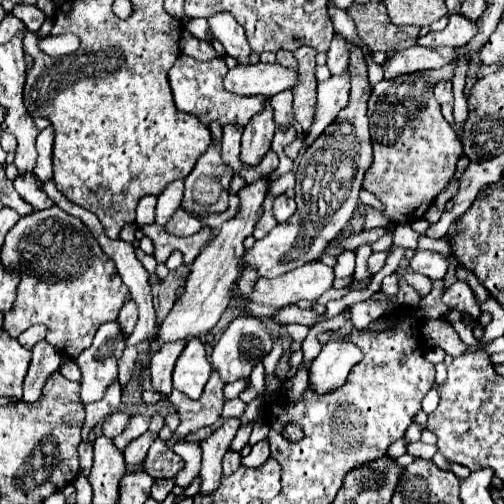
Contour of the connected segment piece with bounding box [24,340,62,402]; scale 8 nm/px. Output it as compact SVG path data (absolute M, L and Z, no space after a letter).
M40 340L32 348L30 370L24 380L24 402L36 402L40 398L46 380L50 378L50 374L58 372L60 364L62 364L62 354L48 340Z

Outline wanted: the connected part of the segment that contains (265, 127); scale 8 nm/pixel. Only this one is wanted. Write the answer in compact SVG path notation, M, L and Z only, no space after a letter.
M268 104L268 110L264 110L264 114L256 114L256 118L252 118L252 122L244 128L240 152L242 164L256 166L266 156L274 138L274 130L276 128L272 122L272 106Z

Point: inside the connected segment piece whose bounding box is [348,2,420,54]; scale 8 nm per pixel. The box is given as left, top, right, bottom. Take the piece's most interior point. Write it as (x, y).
(374, 27)

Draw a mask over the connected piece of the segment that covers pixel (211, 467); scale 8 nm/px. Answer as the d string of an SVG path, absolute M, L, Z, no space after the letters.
M230 418L224 420L220 428L208 436L208 440L202 440L202 468L200 468L200 492L198 494L212 494L222 478L222 456L226 454L232 438L236 436L238 420Z

